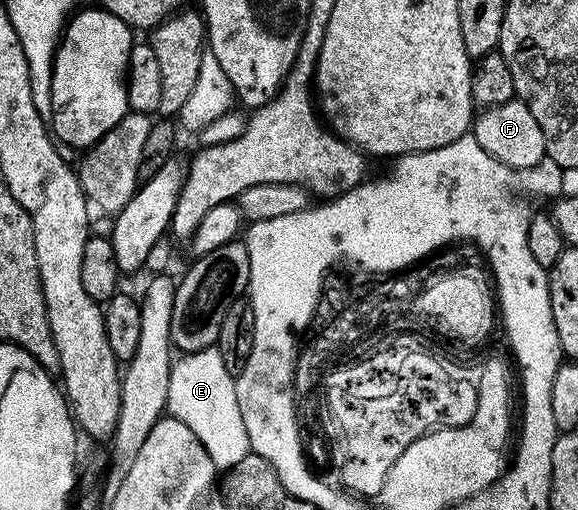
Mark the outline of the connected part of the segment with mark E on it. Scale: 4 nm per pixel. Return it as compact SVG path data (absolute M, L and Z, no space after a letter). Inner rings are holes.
M217 347L184 353L172 364L166 412L185 423L185 427L201 439L216 470L232 469L251 452L249 431L245 431L241 407L237 407L235 377L225 367L225 359L221 359L221 351Z

